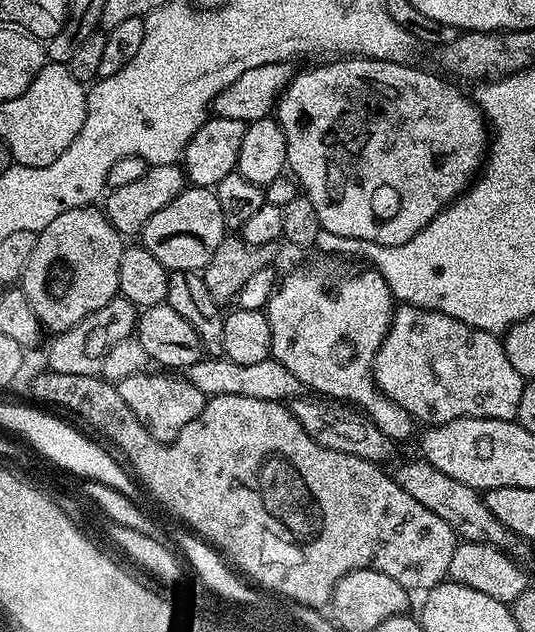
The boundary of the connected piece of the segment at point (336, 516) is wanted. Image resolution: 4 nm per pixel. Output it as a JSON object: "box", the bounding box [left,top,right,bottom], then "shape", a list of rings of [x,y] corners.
{"box":[31,370,457,610],"shape":[[[50,370],[42,371],[31,380],[31,396],[35,400],[40,400],[40,402],[35,402],[43,406],[50,406],[52,409],[68,408],[69,411],[76,412],[81,419],[88,420],[104,436],[104,438],[102,437],[104,441],[112,440],[127,455],[128,461],[126,460],[126,463],[129,465],[130,471],[134,473],[138,483],[146,491],[147,488],[151,491],[151,496],[157,503],[164,504],[173,515],[180,516],[189,527],[196,528],[203,536],[208,536],[212,540],[208,541],[244,577],[246,575],[252,576],[257,582],[256,585],[288,596],[288,598],[296,600],[298,604],[304,604],[306,607],[323,610],[330,605],[331,595],[337,582],[353,570],[365,570],[366,568],[381,570],[385,574],[389,574],[389,578],[401,582],[403,588],[412,593],[419,592],[418,594],[426,593],[448,579],[449,562],[453,559],[453,550],[457,543],[456,534],[449,526],[449,522],[445,522],[445,518],[437,518],[437,514],[433,514],[433,510],[425,510],[425,506],[421,506],[421,502],[417,502],[417,498],[405,494],[405,490],[401,490],[401,486],[395,481],[394,475],[383,469],[386,467],[380,466],[373,460],[357,458],[353,454],[341,454],[337,450],[329,450],[318,444],[313,438],[309,438],[309,434],[305,434],[301,422],[297,422],[297,418],[286,403],[278,400],[262,400],[261,398],[241,398],[241,394],[212,396],[201,410],[201,414],[197,414],[197,418],[193,418],[193,422],[189,422],[189,426],[185,426],[185,430],[181,430],[181,434],[177,434],[175,440],[164,442],[153,438],[153,434],[139,421],[137,414],[133,414],[133,410],[129,410],[129,406],[125,406],[121,394],[117,394],[115,384],[110,380],[103,379],[102,375],[57,374]]]}

